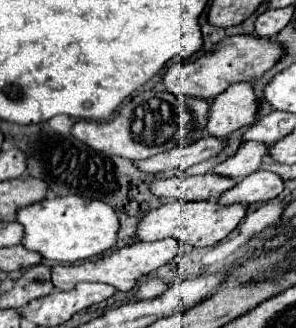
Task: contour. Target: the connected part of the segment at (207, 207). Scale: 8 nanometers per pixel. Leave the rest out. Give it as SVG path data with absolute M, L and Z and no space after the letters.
M168 201L162 207L150 211L146 219L138 225L138 239L140 241L158 241L166 237L174 237L180 243L188 243L192 247L206 247L216 245L224 239L232 229L238 227L242 217L246 215L244 203L234 205L220 205L214 201Z

